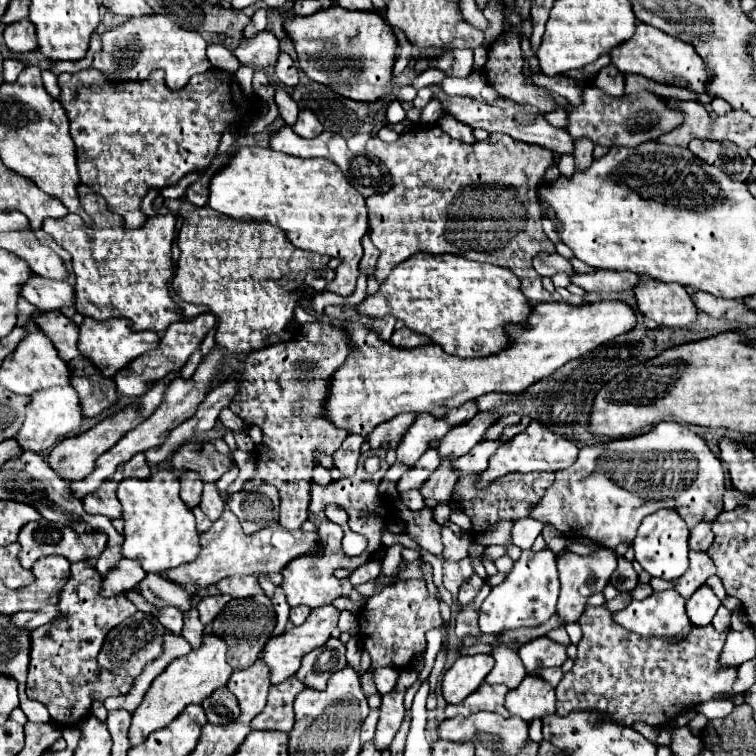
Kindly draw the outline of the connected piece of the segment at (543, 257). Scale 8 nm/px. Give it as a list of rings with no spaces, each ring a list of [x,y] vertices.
[[[537,254],[533,258],[533,268],[541,274],[541,276],[553,276],[557,272],[571,272],[573,266],[569,264],[569,260],[565,260],[559,254]]]

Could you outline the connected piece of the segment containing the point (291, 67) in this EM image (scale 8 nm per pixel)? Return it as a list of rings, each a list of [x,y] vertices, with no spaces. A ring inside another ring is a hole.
[[[281,52],[281,56],[277,58],[275,64],[275,76],[281,80],[281,84],[285,86],[297,86],[299,82],[299,70],[293,62],[293,58],[287,52]]]

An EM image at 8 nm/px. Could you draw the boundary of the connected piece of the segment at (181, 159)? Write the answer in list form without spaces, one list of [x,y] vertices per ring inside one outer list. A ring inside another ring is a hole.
[[[93,68],[71,76],[75,88],[61,86],[59,102],[71,124],[81,182],[107,200],[107,208],[123,218],[125,228],[143,226],[145,214],[139,212],[139,204],[149,188],[177,184],[183,174],[207,168],[221,132],[229,124],[239,124],[247,114],[247,100],[235,76],[219,68],[193,76],[181,90],[169,90],[161,70],[151,72],[145,82],[121,84],[109,84]]]

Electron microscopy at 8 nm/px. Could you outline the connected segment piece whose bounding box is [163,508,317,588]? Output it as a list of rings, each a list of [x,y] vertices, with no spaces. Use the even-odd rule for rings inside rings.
[[[225,508],[221,518],[217,518],[213,522],[213,526],[201,534],[199,556],[189,564],[163,572],[163,576],[167,576],[169,580],[173,580],[181,586],[197,584],[201,588],[207,588],[233,574],[281,572],[293,558],[307,554],[307,552],[317,552],[317,534],[315,532],[303,532],[303,530],[289,532],[277,524],[277,526],[269,526],[267,530],[261,530],[261,532],[255,532],[253,536],[249,536],[243,532],[237,516],[233,516],[233,512],[229,508]]]

